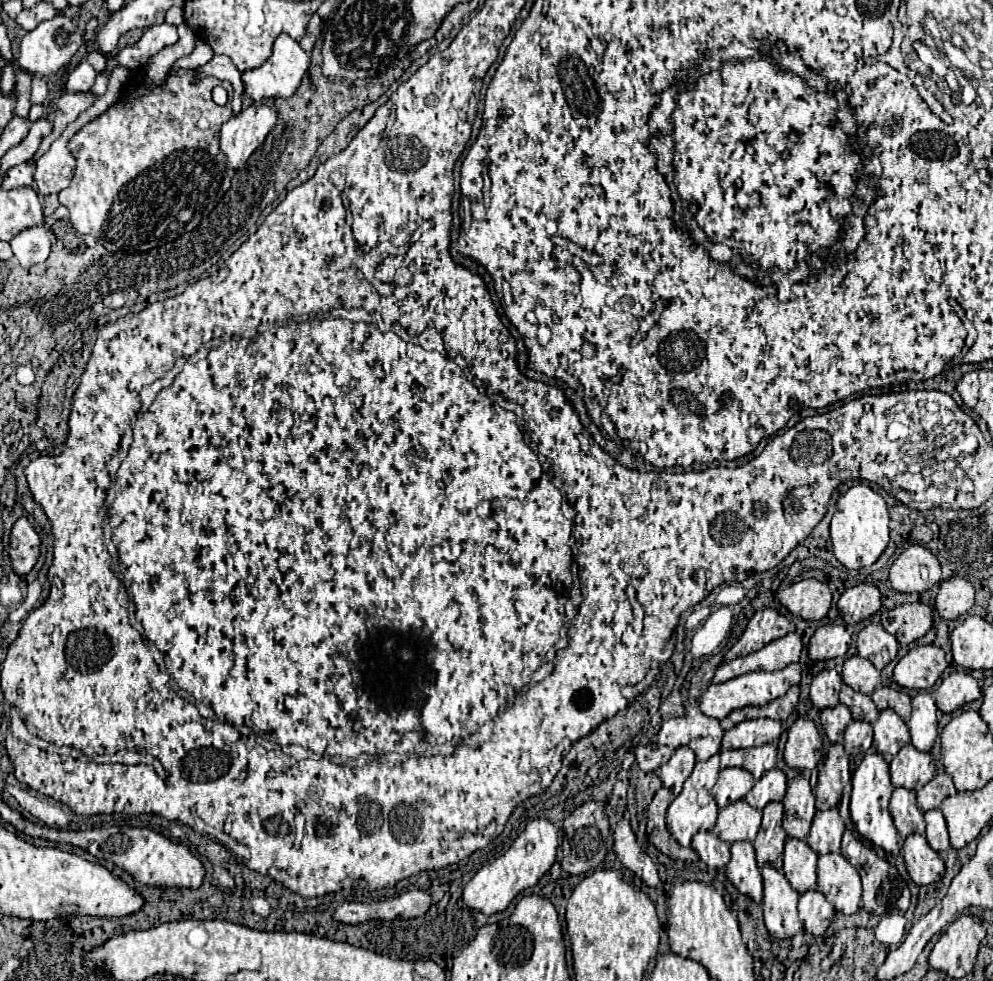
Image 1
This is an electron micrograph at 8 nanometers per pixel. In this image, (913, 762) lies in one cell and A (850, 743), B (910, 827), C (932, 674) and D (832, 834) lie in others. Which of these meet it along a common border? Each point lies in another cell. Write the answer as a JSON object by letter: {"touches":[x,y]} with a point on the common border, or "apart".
{"A":"apart","B":{"touches":[905,787]},"C":"apart","D":"apart"}

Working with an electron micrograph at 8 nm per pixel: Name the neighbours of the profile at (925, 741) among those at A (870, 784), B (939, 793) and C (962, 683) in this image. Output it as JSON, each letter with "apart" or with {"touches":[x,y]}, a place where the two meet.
{"A":"apart","B":"apart","C":{"touches":[935,703]}}

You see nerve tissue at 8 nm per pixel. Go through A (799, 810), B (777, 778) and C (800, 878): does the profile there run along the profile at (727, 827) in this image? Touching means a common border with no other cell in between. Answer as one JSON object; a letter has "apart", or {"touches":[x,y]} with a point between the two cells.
{"A":"apart","B":{"touches":[752,805]},"C":"apart"}

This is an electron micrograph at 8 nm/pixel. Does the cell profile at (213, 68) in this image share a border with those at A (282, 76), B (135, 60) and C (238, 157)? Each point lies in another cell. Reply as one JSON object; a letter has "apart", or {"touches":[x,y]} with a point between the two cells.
{"A":{"touches":[243,84]},"B":"apart","C":{"touches":[239,111]}}

